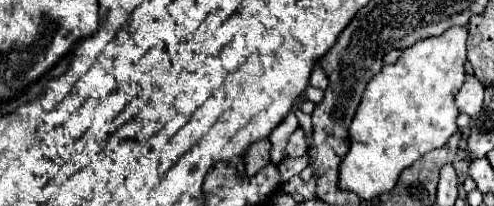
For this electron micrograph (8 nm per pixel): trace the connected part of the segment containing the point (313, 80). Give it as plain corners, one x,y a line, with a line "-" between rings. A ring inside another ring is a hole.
320,66
314,68
314,72
312,72
312,76
310,76
310,86
322,88
322,90
328,88
328,74
326,74

